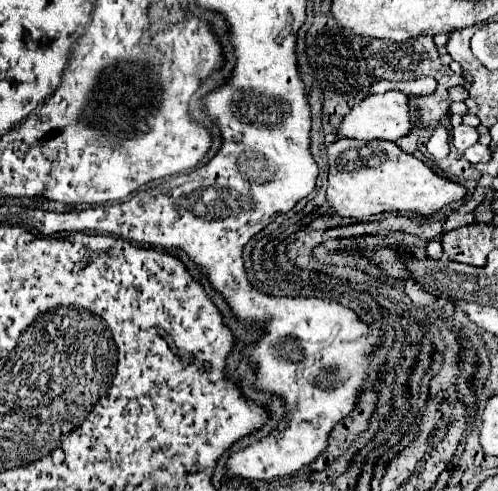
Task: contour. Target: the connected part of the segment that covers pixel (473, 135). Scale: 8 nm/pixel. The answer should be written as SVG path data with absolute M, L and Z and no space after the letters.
M465 124L453 128L451 132L453 132L453 146L455 146L459 152L465 152L465 150L471 148L473 144L477 144L477 140L479 140L477 128L469 128L469 126L465 126Z

